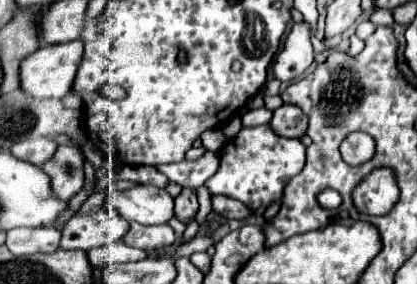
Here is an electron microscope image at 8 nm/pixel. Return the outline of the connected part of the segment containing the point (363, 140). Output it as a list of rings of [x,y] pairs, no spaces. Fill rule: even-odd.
[[[349,134],[341,144],[341,156],[347,164],[357,166],[375,154],[375,142],[369,134]]]

